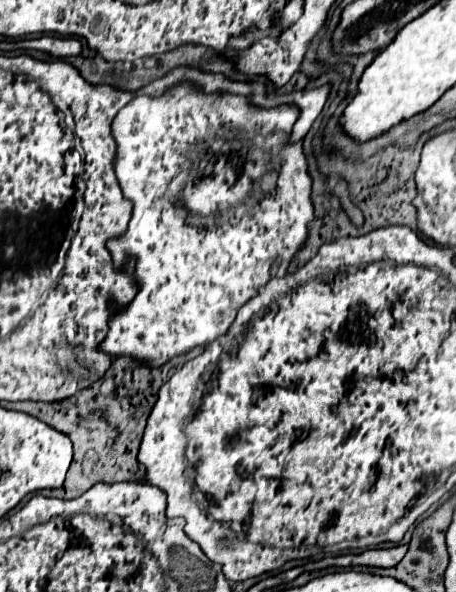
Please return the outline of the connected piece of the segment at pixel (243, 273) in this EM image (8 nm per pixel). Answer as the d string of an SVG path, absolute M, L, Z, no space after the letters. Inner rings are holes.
M181 81L157 97L139 95L117 113L113 119L113 137L117 143L113 165L123 195L133 203L133 215L127 231L121 237L109 239L107 249L119 271L123 271L129 261L135 261L131 277L139 291L129 305L111 305L109 333L101 341L99 351L105 351L113 359L131 357L149 369L157 369L173 357L185 355L191 349L203 347L219 335L225 335L243 303L255 297L273 277L285 277L289 273L293 257L309 239L309 223L315 219L311 201L313 179L307 173L303 141L289 143L297 117L299 109L295 105L265 109L253 105L251 99L243 95L205 93L203 87L193 81ZM253 115L263 115L263 123L261 119L253 123ZM219 127L229 127L235 135L229 135L227 131L223 135L215 135ZM191 145L195 145L193 153L189 151ZM181 167L187 167L189 171L179 195L181 205L177 207L175 199L167 195L167 189ZM273 169L279 169L277 187L269 195L261 197L259 207L253 213L245 215L241 207L249 199L253 183Z

